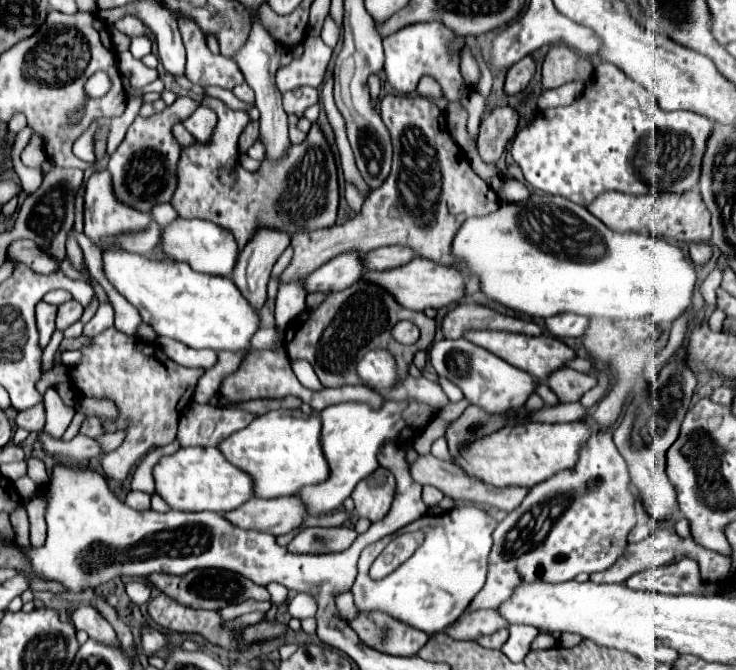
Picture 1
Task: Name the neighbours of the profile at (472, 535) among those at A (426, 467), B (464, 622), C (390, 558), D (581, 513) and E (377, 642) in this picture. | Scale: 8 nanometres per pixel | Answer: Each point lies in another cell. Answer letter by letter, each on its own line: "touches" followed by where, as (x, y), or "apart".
A: touches (471, 503)
B: touches (456, 620)
C: touches (403, 561)
D: touches (487, 564)
E: touches (397, 620)

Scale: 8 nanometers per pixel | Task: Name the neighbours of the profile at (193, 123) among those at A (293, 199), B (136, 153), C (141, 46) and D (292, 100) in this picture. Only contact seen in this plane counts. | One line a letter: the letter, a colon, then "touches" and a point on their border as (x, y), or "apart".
A: touches (215, 125)
B: touches (191, 113)
C: apart
D: apart

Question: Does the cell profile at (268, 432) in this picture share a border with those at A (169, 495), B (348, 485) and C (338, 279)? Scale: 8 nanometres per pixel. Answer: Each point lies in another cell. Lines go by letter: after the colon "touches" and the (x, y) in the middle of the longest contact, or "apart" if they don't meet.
A: touches (237, 468)
B: touches (323, 456)
C: apart

